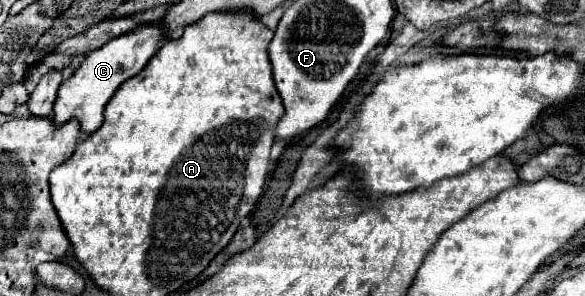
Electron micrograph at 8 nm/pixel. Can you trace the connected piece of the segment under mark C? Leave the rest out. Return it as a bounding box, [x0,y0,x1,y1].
[53,20,167,134]

